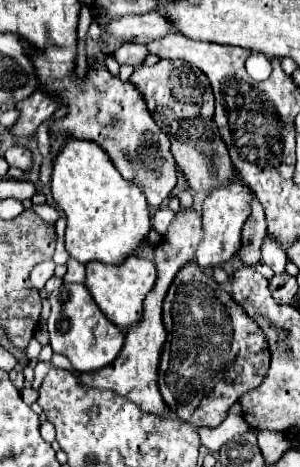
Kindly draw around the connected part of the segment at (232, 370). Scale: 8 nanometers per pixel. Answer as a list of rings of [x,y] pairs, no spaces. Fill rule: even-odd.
[[[189,262],[181,268],[173,284],[169,286],[169,292],[165,296],[163,306],[163,322],[167,328],[167,342],[165,350],[161,354],[161,394],[165,402],[171,406],[173,412],[177,412],[179,418],[189,418],[195,426],[207,426],[213,428],[221,424],[227,416],[229,406],[241,398],[241,394],[253,390],[253,386],[259,386],[261,380],[267,374],[269,368],[269,346],[265,342],[265,336],[261,334],[261,328],[233,302],[229,292],[225,292],[207,272],[203,272],[195,262]]]

